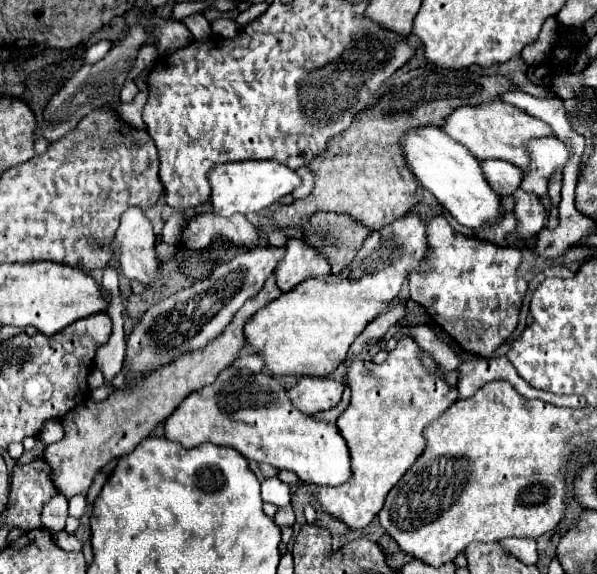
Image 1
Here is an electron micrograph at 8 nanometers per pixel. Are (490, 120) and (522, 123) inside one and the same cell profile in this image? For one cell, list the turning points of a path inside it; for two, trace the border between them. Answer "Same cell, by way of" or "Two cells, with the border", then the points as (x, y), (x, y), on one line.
Same cell, by way of (508, 132)

